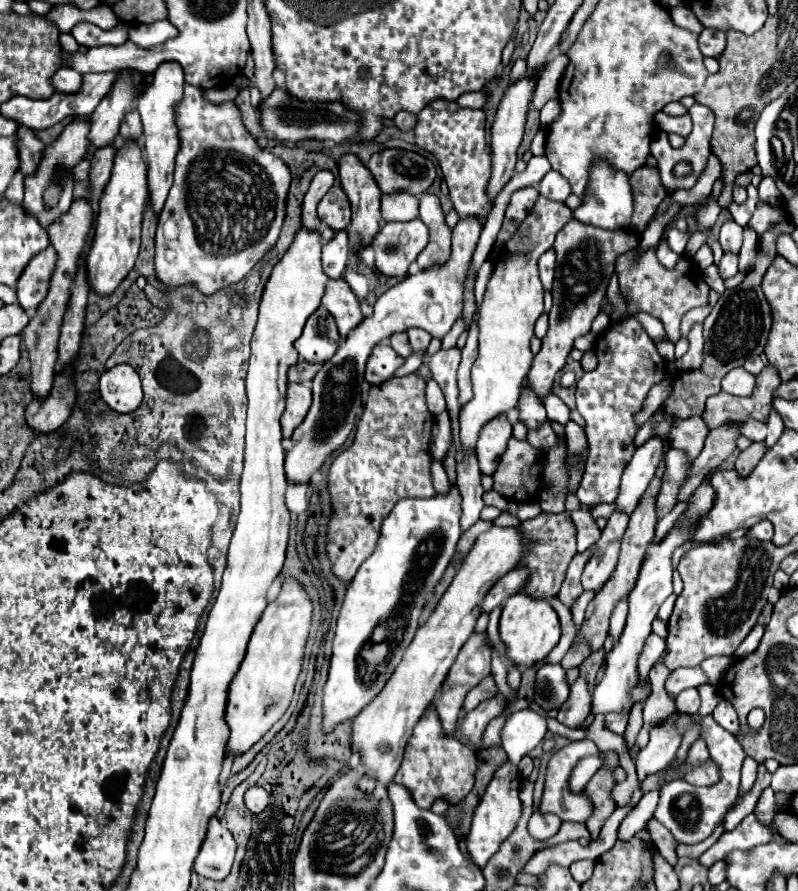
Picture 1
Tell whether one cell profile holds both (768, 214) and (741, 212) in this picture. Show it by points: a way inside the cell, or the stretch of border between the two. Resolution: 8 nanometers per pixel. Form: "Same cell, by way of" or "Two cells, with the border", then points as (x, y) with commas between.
Two cells, with the border (748, 229), (748, 223), (752, 218), (753, 212), (756, 210), (756, 205), (758, 204), (759, 200)

